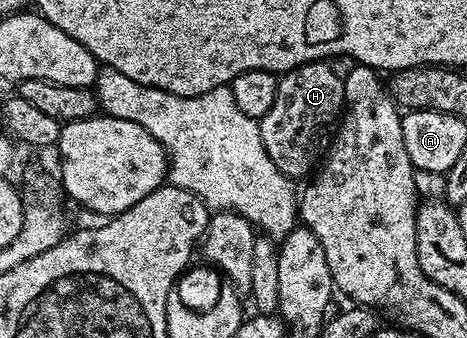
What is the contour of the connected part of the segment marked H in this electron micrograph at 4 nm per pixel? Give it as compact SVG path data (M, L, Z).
M324 60L307 62L279 75L274 105L258 120L266 156L278 164L287 178L300 180L303 174L311 175L317 169L345 109L344 79L328 66L331 65Z

